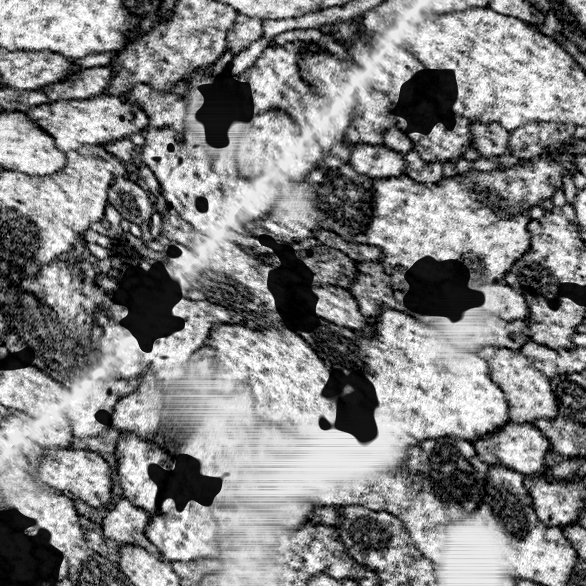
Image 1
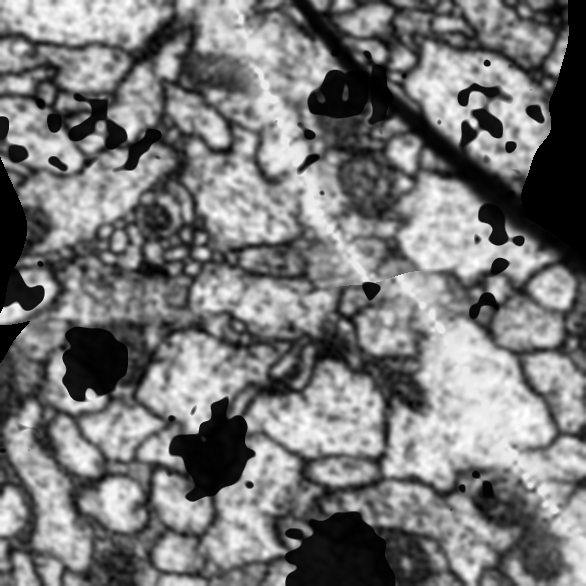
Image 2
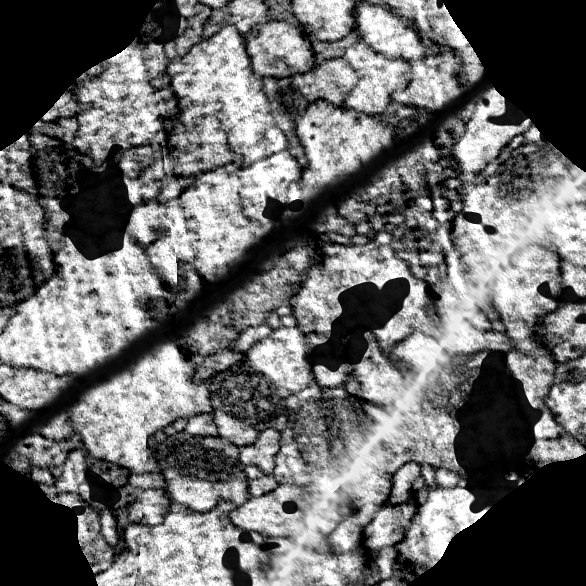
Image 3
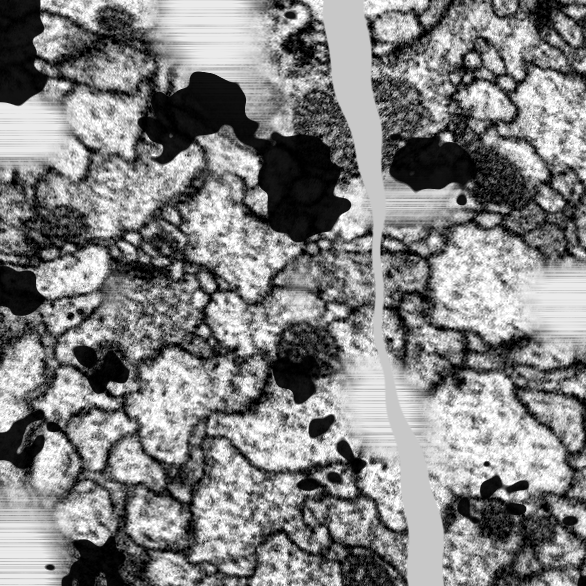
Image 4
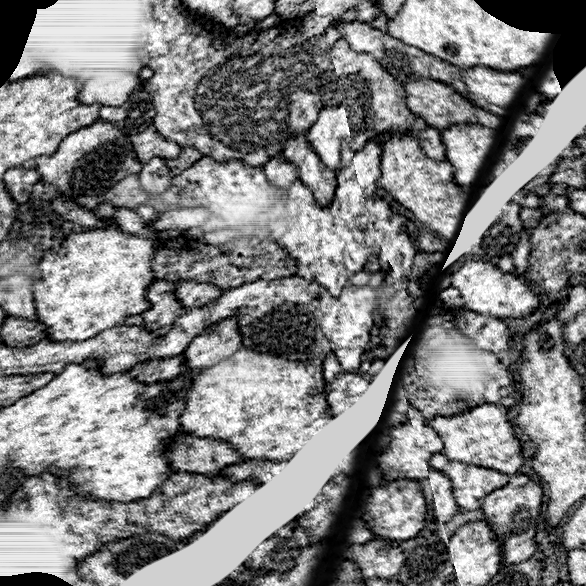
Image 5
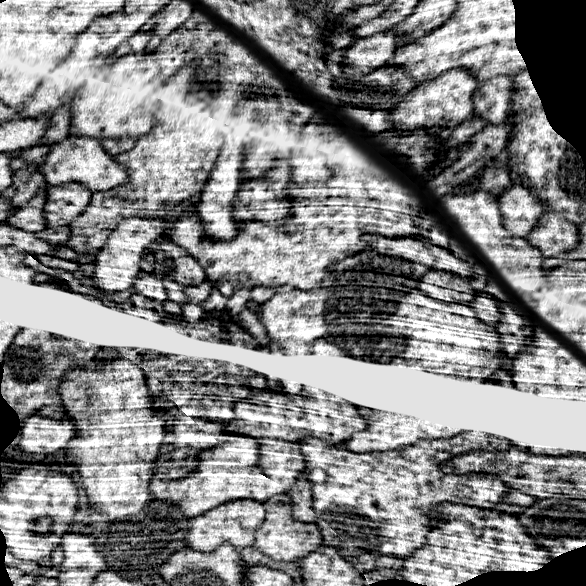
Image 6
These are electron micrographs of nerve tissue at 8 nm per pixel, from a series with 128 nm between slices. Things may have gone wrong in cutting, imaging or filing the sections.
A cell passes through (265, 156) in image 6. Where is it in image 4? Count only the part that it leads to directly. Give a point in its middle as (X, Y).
(222, 155)

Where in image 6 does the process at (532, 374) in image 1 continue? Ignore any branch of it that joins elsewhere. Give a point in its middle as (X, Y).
(574, 284)

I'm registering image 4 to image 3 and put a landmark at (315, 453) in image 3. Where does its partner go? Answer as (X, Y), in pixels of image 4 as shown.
(404, 118)

